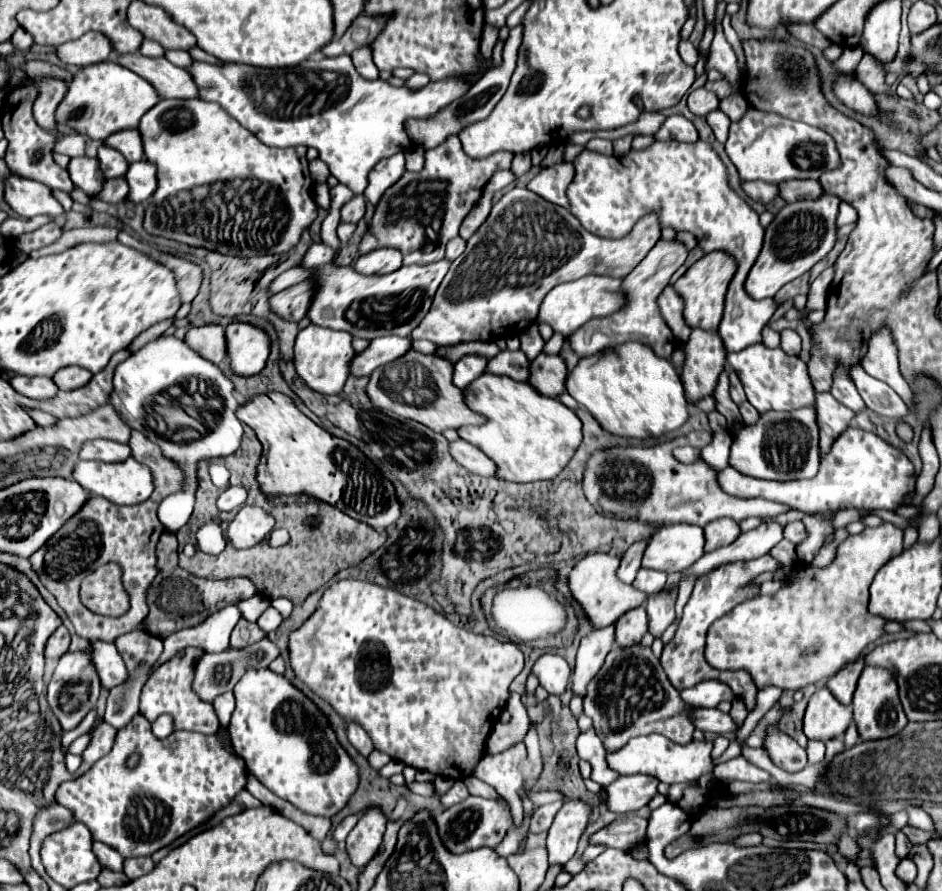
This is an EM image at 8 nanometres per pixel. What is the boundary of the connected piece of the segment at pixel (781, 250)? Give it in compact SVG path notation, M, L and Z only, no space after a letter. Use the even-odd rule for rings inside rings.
M824 194L818 200L802 200L794 204L786 204L772 224L766 228L764 248L756 258L746 282L744 290L754 300L772 298L784 284L808 272L816 262L820 262L836 242L836 216L838 216L840 198L832 194Z

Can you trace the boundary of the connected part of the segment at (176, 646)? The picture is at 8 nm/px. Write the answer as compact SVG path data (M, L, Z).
M228 606L224 610L218 610L214 616L210 616L206 622L194 626L194 628L186 628L182 632L174 632L172 636L168 636L166 644L164 644L164 652L162 658L158 658L158 662L154 664L152 670L156 670L164 660L172 658L176 652L188 648L188 646L200 646L206 652L224 652L230 644L230 634L236 626L236 622L242 618L238 606Z

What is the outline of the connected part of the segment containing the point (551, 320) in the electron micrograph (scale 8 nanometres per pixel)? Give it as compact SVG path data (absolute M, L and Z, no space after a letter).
M586 276L576 282L566 282L556 286L554 290L548 292L540 306L538 322L546 322L554 328L554 332L560 332L564 336L574 334L580 326L594 318L604 318L610 316L626 306L626 292L622 290L622 280L610 278L610 276Z

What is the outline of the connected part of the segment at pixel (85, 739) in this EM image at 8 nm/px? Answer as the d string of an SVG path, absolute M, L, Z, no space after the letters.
M96 724L86 732L86 734L82 734L80 738L76 738L72 744L70 744L70 748L68 748L68 752L70 754L82 754L84 750L86 750L86 746L88 746L88 742L90 742L90 738L92 738L92 730L96 728Z

